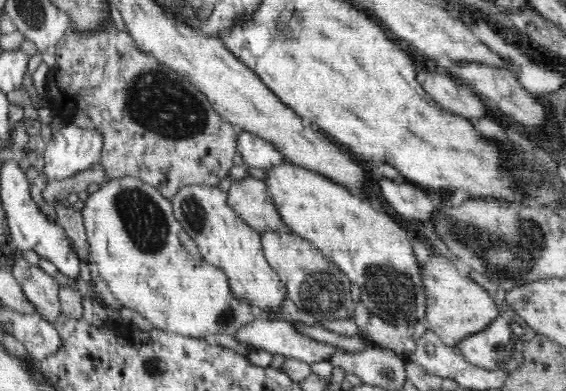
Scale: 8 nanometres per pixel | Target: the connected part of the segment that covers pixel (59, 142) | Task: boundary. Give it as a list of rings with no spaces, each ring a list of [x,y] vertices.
[[[68,120],[68,124],[52,135],[52,140],[45,146],[43,176],[48,181],[60,181],[93,168],[101,161],[103,146],[104,139],[100,135],[100,131],[78,128]]]

